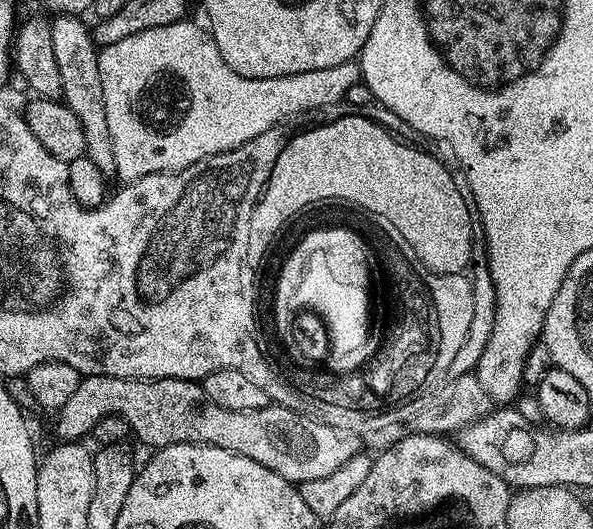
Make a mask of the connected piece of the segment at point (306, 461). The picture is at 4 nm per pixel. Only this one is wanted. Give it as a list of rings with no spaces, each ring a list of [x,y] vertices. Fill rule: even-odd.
[[[82,376],[79,387],[75,387],[75,395],[71,395],[71,399],[67,399],[67,403],[63,403],[63,407],[56,410],[57,417],[57,433],[62,442],[73,443],[84,433],[89,433],[93,429],[93,425],[97,425],[104,419],[108,413],[118,413],[127,424],[133,428],[133,433],[141,441],[146,441],[152,447],[160,447],[163,445],[214,445],[215,447],[223,447],[232,453],[243,455],[247,459],[255,459],[255,463],[263,463],[263,467],[267,467],[271,471],[275,471],[283,479],[300,483],[307,479],[321,479],[323,475],[331,475],[331,471],[336,471],[337,468],[343,467],[343,463],[347,463],[347,459],[351,459],[362,448],[362,438],[358,434],[349,432],[348,429],[342,428],[340,424],[330,423],[325,419],[318,419],[316,416],[309,416],[306,413],[301,413],[299,410],[288,409],[282,405],[270,403],[259,407],[255,411],[231,411],[219,407],[219,403],[211,403],[211,399],[205,394],[204,384],[195,381],[184,381],[183,379],[155,379],[154,381],[143,381],[131,377],[86,377]]]

